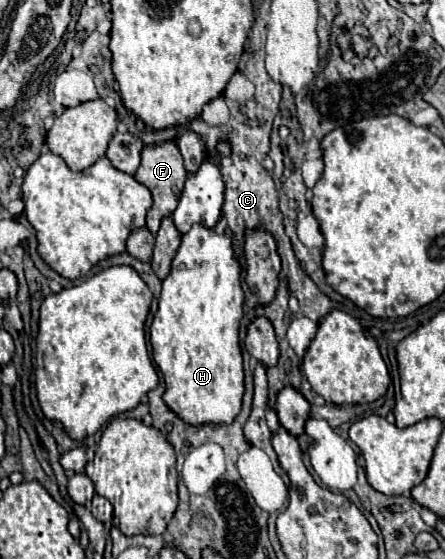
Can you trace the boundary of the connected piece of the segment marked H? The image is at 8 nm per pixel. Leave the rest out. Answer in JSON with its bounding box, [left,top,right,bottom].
[151,226,243,426]

